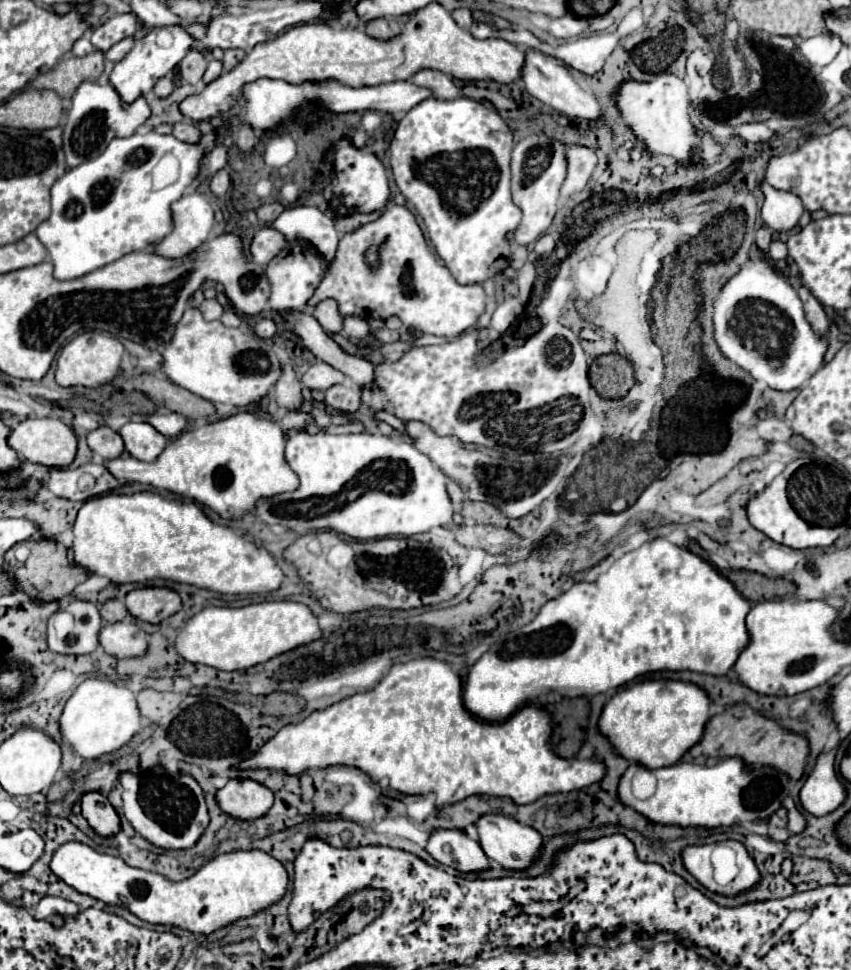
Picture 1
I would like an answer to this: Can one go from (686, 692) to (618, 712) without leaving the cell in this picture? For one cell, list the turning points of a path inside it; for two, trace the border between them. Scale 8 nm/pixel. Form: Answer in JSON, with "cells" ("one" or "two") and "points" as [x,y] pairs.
{"cells":"one","points":[[633,699],[624,699]]}

